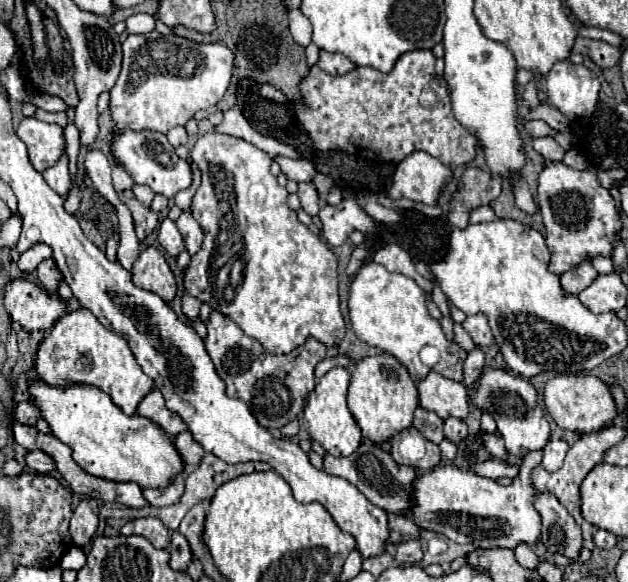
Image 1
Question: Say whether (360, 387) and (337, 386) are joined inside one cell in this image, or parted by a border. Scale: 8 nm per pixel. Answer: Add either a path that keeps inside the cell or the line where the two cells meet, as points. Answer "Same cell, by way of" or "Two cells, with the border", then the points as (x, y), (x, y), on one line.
Two cells, with the border (351, 368), (347, 404), (351, 414), (353, 414), (353, 418), (355, 418), (359, 428), (361, 428), (364, 438)

